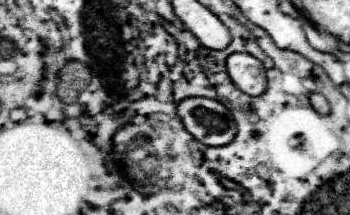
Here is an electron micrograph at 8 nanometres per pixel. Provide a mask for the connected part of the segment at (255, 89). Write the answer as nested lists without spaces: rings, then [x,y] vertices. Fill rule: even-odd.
[[[230,54],[226,60],[226,70],[234,86],[244,94],[260,96],[266,90],[266,70],[252,54]]]

